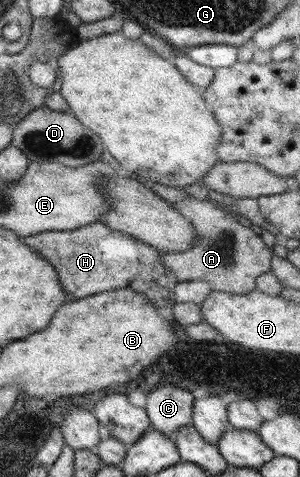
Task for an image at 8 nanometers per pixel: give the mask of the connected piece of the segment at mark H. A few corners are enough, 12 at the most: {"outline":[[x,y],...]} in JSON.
{"outline":[[100,221],[22,237],[72,299],[128,287],[156,308],[179,282]]}

